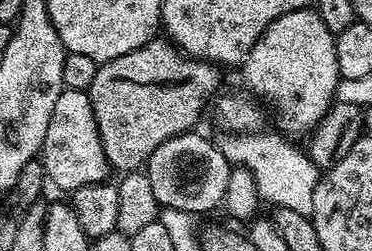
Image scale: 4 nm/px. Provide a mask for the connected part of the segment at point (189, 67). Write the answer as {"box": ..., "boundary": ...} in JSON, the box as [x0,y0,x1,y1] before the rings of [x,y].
{"box":[87,40,221,172],"boundary":[[[167,40],[147,42],[126,56],[99,63],[87,92],[109,167],[119,172],[139,171],[158,144],[189,133],[204,105],[221,89],[219,73],[213,63],[185,56]]]}

